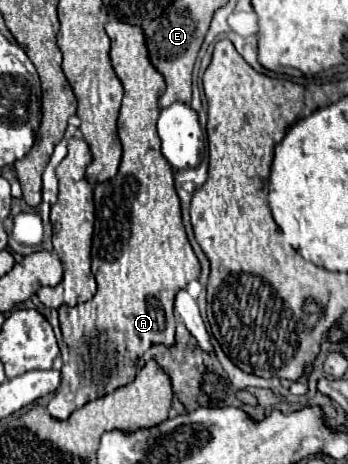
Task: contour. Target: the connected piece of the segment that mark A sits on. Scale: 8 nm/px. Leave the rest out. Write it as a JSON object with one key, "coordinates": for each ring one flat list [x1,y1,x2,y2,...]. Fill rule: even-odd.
{"coordinates":[[108,22,106,24,106,34,110,38,110,60,112,60,112,66,114,66,114,72,116,76,120,78,122,82,122,88,124,88,124,98,122,98,122,108,120,108,120,116,118,116,118,138,122,142,122,162,120,162,120,170,118,170,118,176,114,180,108,180,104,184,96,184,94,186,94,204,96,204,96,224,94,224,94,238,92,238,92,274,98,282,98,292,94,294,94,298,85,303,69,307,62,305,58,309,58,318,61,327,64,347,61,368,61,383,58,389,54,392,50,402,48,402,48,414,56,420,66,420,76,408,84,406,88,400,92,398,100,398,102,394,110,394,114,392,116,388,122,388,126,386,128,382,134,380,136,376,136,362,140,356,140,350,144,354,152,344,164,344,164,346,174,346,174,332,176,332,176,320,174,320,174,298,176,294,186,288,188,282,196,280,198,274,200,274,200,262,196,258,196,254,192,252,192,246,186,238,186,232,184,232,184,224,182,224,182,214,180,214,180,200,178,200,178,194,174,190,174,174,170,172,170,164,166,164,166,160,162,160,162,152,158,152,160,144,158,144,158,132,154,128,156,120,158,120,158,96,166,90,166,82,162,80,162,74,160,72,154,72,154,66,150,64,148,56,146,56,146,40,142,36,142,30,136,28,136,26,130,26,130,24,122,24,122,22],[83,359,86,362,86,368,90,370,90,376,92,376,92,388,90,388,90,396,86,396,86,392,82,392,82,376,80,376,80,370,83,370]]}

